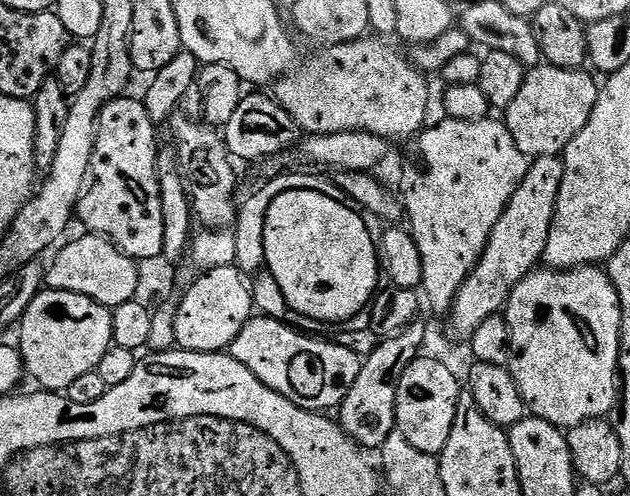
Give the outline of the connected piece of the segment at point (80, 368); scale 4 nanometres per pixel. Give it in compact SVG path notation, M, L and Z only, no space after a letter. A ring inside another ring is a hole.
M49 288L43 289L28 304L22 314L22 320L17 327L17 345L23 358L25 373L39 382L41 389L46 392L65 392L71 384L84 372L92 372L98 368L100 360L104 360L104 352L113 343L112 313L107 307L93 302L88 296L76 292L60 292Z

